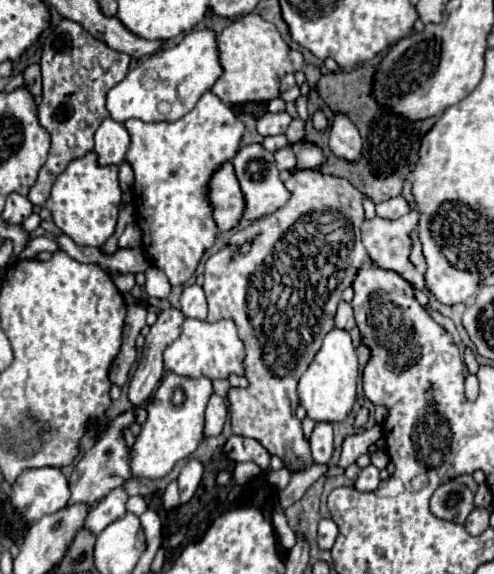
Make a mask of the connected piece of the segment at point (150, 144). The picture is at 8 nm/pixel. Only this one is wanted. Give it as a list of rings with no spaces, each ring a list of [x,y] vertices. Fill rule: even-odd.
[[[205,92],[195,108],[177,122],[149,124],[131,118],[125,122],[125,128],[131,136],[127,160],[135,172],[135,198],[141,198],[137,202],[135,220],[143,228],[143,250],[151,256],[149,260],[165,272],[171,286],[181,286],[193,276],[203,254],[215,246],[219,228],[213,220],[213,208],[209,202],[209,182],[225,162],[235,158],[245,126],[227,104],[223,104],[215,94]]]

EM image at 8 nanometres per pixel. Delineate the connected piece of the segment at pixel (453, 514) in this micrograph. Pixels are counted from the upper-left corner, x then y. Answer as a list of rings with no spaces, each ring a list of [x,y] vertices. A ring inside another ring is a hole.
[[[457,480],[441,484],[431,496],[431,512],[437,518],[443,518],[455,524],[465,524],[467,516],[473,510],[475,510],[473,492],[467,486],[459,484]]]

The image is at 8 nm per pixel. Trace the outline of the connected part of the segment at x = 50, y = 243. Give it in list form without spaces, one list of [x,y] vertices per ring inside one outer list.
[[[41,236],[41,238],[33,238],[33,240],[29,242],[29,246],[21,252],[19,258],[27,260],[27,258],[35,258],[39,252],[51,252],[51,254],[55,254],[57,250],[59,250],[59,246],[57,246],[55,240],[49,240],[49,238],[45,238],[45,236]]]

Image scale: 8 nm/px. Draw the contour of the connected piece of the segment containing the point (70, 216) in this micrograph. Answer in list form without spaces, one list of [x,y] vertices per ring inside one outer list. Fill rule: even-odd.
[[[87,152],[83,158],[73,160],[67,170],[63,174],[59,174],[59,178],[53,184],[51,196],[45,202],[45,208],[53,214],[53,222],[55,226],[67,234],[75,244],[81,246],[103,246],[115,232],[117,226],[117,216],[119,216],[119,208],[121,208],[121,200],[123,200],[123,192],[119,186],[119,166],[101,166],[99,164],[99,156],[97,152]]]

